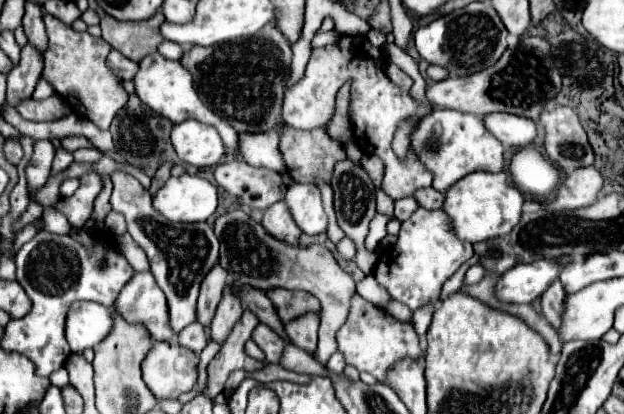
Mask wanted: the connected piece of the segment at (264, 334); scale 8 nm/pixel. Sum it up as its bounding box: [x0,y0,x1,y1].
[252,324,286,364]

